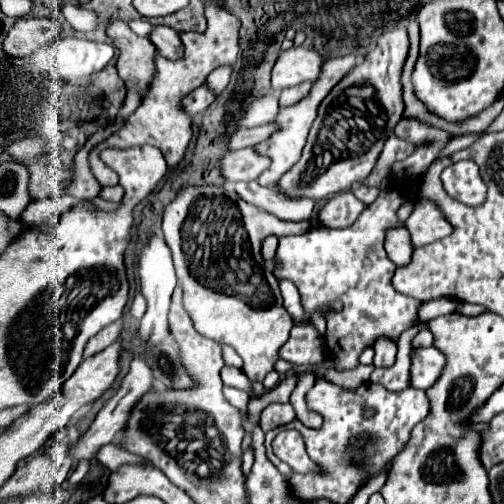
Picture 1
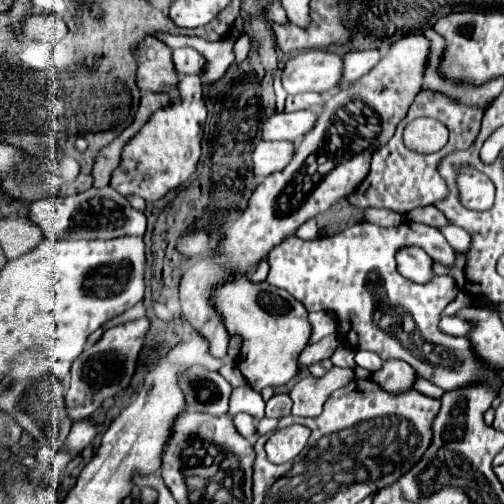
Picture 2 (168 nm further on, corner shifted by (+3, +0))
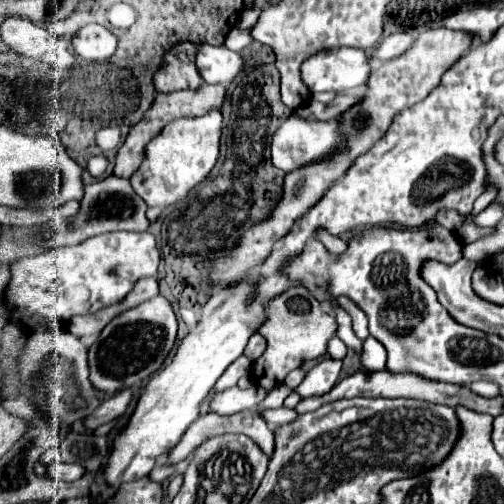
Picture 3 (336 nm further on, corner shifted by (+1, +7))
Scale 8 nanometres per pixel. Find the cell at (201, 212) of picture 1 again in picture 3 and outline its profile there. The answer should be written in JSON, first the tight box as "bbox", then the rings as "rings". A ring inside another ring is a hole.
{"bbox":[252,287,336,389],"rings":[[[304,287],[288,289],[286,293],[282,293],[282,297],[274,297],[274,301],[270,301],[270,305],[266,305],[266,321],[262,323],[262,329],[258,329],[258,333],[266,339],[266,351],[252,363],[252,381],[256,385],[266,387],[266,389],[280,385],[292,369],[298,369],[306,361],[318,359],[320,355],[324,355],[326,353],[326,341],[334,337],[334,331],[336,331],[334,317],[330,313],[326,313],[324,307]]]}

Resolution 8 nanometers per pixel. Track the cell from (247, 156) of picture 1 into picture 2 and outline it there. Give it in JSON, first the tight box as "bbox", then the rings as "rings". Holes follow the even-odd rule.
{"bbox":[252,142,294,180],"rings":[[[258,142],[252,152],[252,166],[258,180],[266,178],[272,172],[280,172],[294,158],[294,142]]]}

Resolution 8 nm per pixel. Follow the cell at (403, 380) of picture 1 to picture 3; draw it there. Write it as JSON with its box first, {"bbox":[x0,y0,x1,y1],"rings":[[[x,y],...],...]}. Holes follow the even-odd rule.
{"bbox":[464,381,498,397],"rings":[[[476,381],[476,383],[468,383],[468,385],[464,385],[464,387],[468,387],[470,391],[478,393],[478,395],[486,395],[486,397],[498,395],[498,385],[488,383],[488,381]]]}

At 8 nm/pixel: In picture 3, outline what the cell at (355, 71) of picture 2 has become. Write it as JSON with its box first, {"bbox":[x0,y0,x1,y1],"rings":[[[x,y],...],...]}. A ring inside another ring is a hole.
{"bbox":[372,33,414,61],"rings":[[[398,33],[398,35],[390,35],[390,37],[384,37],[382,43],[372,51],[372,61],[380,59],[380,61],[390,61],[398,55],[402,55],[406,49],[410,49],[414,37],[406,35],[406,33]]]}

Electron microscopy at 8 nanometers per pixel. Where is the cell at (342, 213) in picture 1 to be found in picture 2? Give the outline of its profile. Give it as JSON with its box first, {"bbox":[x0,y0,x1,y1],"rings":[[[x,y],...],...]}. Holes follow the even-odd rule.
{"bbox":[364,208,404,226],"rings":[[[370,208],[368,212],[364,212],[364,216],[366,216],[366,222],[378,224],[378,226],[398,226],[398,224],[404,222],[404,216],[396,214],[392,210],[374,210],[374,208]]]}

